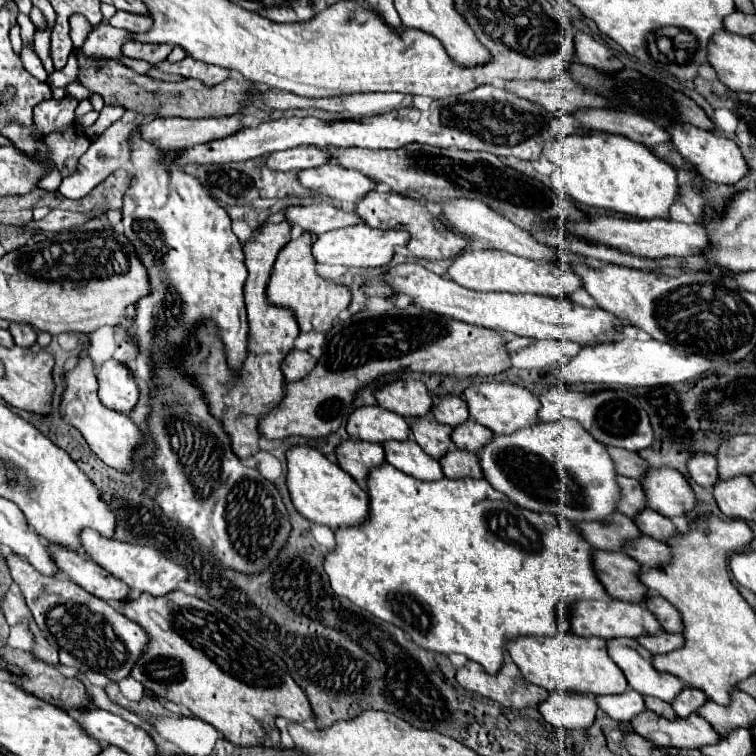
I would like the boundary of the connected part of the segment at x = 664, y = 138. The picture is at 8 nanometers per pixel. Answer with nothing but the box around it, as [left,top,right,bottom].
[574,108,670,148]

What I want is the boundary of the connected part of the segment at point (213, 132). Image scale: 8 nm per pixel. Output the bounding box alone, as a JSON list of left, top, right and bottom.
[140,116,244,150]

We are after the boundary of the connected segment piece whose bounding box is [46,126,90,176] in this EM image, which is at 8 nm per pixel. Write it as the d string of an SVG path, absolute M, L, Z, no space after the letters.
M72 126L72 130L68 130L68 134L50 134L46 144L50 148L48 164L56 164L60 174L68 176L68 174L72 174L72 170L76 170L76 162L88 150L90 140L86 140L82 134L78 134L76 126Z

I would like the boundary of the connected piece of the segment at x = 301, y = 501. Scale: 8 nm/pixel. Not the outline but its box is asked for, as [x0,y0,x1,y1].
[286,446,368,530]

